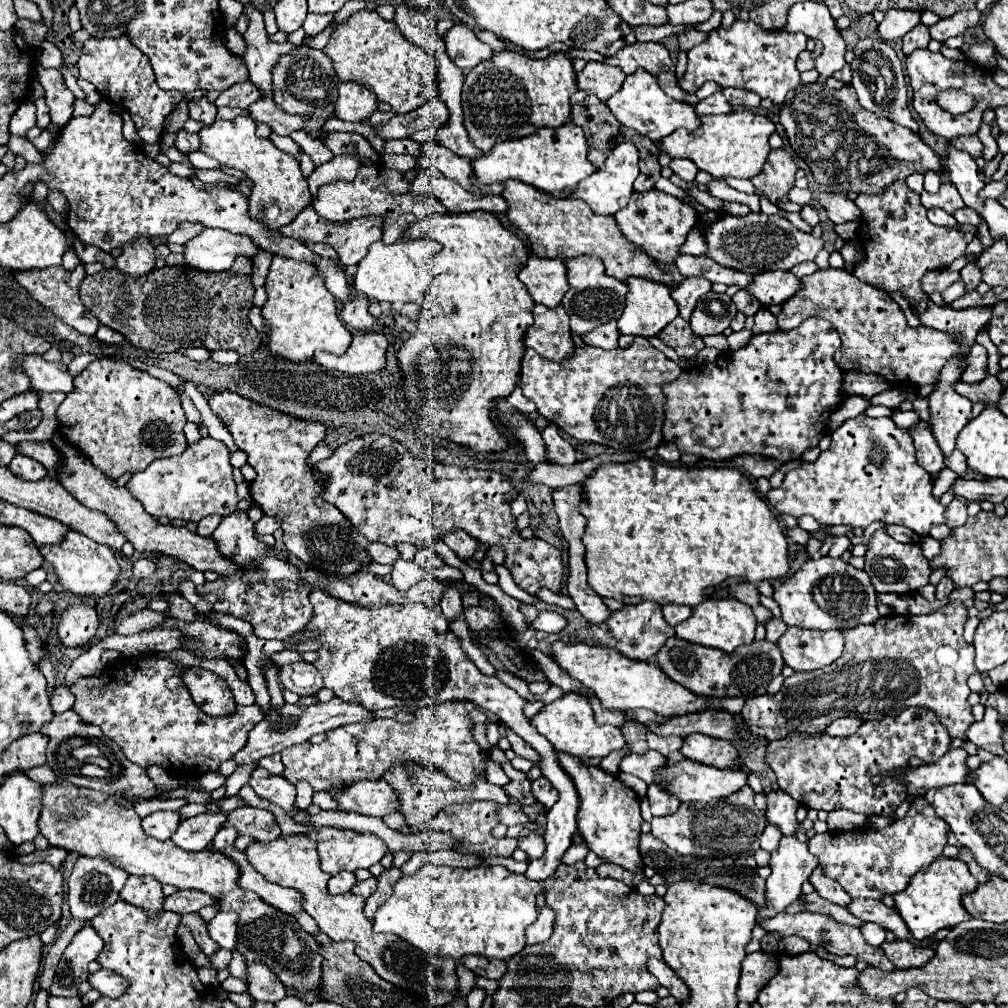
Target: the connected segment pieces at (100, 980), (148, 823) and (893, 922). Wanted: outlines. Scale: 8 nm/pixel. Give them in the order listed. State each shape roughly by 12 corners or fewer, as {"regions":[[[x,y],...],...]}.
{"regions":[[[103,968],[89,976],[89,984],[103,996],[119,998],[127,980]],[[161,810],[145,816],[147,836],[169,840],[175,834],[179,812]],[[855,898],[849,912],[875,922],[897,940],[915,946],[935,946],[935,936],[915,940],[903,918],[879,900]]]}

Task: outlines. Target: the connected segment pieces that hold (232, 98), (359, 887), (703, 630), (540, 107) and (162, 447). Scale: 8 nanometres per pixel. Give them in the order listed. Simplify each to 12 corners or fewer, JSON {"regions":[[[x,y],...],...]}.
{"regions":[[[249,80],[233,84],[219,94],[215,106],[247,108],[259,100]],[[377,878],[357,882],[351,892],[369,898],[377,888]],[[709,598],[677,636],[733,652],[755,638],[753,610]],[[501,50],[463,82],[483,152],[569,120],[571,60]],[[101,358],[57,432],[107,478],[185,450],[167,382]]]}

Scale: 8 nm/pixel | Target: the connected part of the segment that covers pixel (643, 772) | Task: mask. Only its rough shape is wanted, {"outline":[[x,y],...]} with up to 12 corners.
{"outline":[[659,752],[623,756],[621,772],[655,782],[655,768],[667,760]]}

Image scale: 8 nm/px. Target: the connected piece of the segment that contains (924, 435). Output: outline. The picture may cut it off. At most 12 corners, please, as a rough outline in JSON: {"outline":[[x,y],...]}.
{"outline":[[909,428],[917,448],[917,464],[929,474],[945,468],[943,454],[927,428]]}

